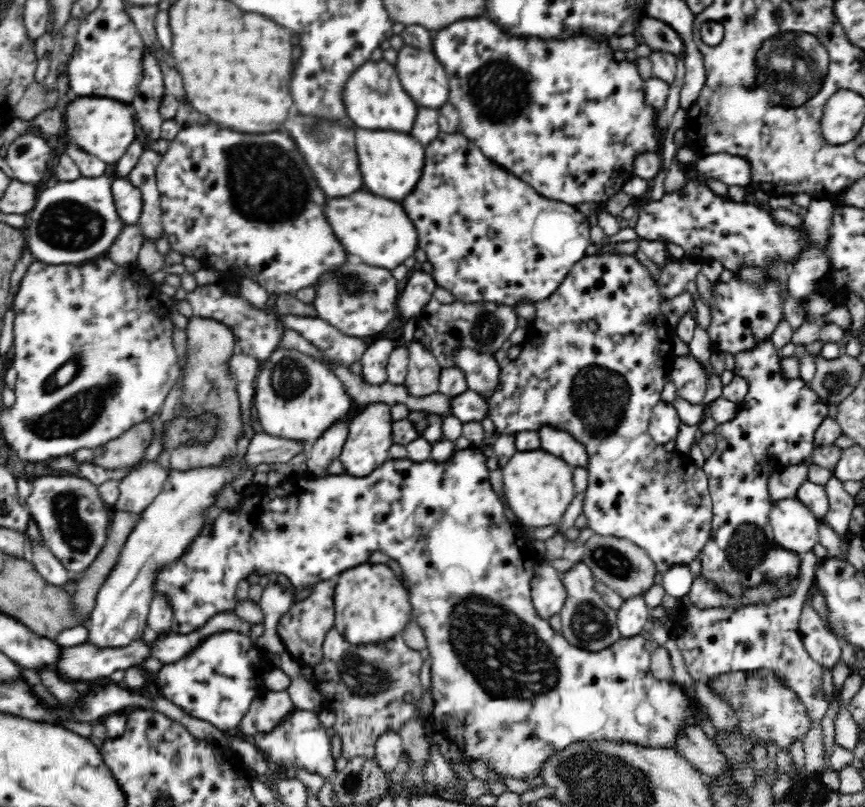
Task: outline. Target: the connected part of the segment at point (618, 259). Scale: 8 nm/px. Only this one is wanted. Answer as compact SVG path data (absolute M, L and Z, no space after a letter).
M620 253L596 254L584 256L572 266L568 276L562 284L544 300L535 304L536 315L534 321L527 325L527 335L520 344L521 352L515 359L500 365L499 385L488 399L491 419L500 435L512 435L520 431L539 432L540 427L550 426L559 431L570 433L588 451L588 486L585 490L583 512L588 517L588 527L601 536L621 536L644 549L654 561L658 571L664 573L674 564L690 564L702 549L712 530L713 502L709 491L707 474L696 467L691 456L680 452L666 452L649 433L649 422L653 408L661 401L660 393L664 384L671 378L671 368L674 362L674 349L670 324L662 316L661 288L658 280L637 256Z

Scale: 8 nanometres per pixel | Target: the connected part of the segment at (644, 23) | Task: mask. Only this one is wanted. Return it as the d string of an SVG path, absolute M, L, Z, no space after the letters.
M648 16L640 17L640 36L644 44L652 51L662 51L680 56L682 53L682 39L670 25Z

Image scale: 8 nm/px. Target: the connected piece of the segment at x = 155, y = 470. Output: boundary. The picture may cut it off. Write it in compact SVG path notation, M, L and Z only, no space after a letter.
M156 461L132 471L121 479L120 494L112 508L140 516L162 490L168 472Z

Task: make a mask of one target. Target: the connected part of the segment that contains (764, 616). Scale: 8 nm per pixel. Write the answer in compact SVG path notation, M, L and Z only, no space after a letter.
M814 551L801 553L799 557L798 572L803 577L796 584L792 596L769 605L750 605L738 610L732 607L700 610L691 605L685 615L680 613L672 622L670 636L676 640L688 671L696 681L708 684L726 676L726 673L770 670L798 696L800 703L806 707L812 725L820 723L828 712L828 691L825 688L827 674L805 650L800 638L799 622L805 599L813 585L818 557Z

